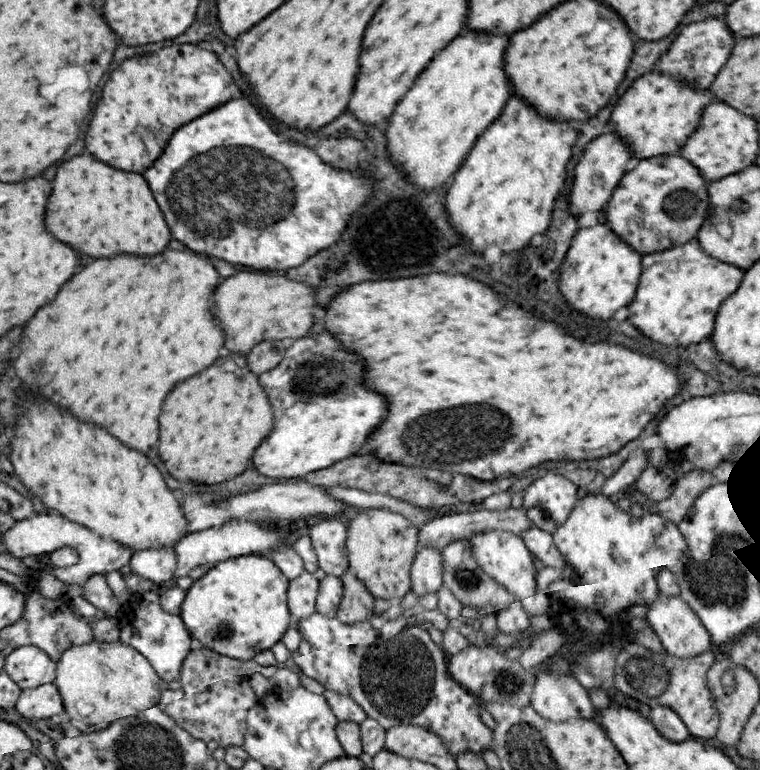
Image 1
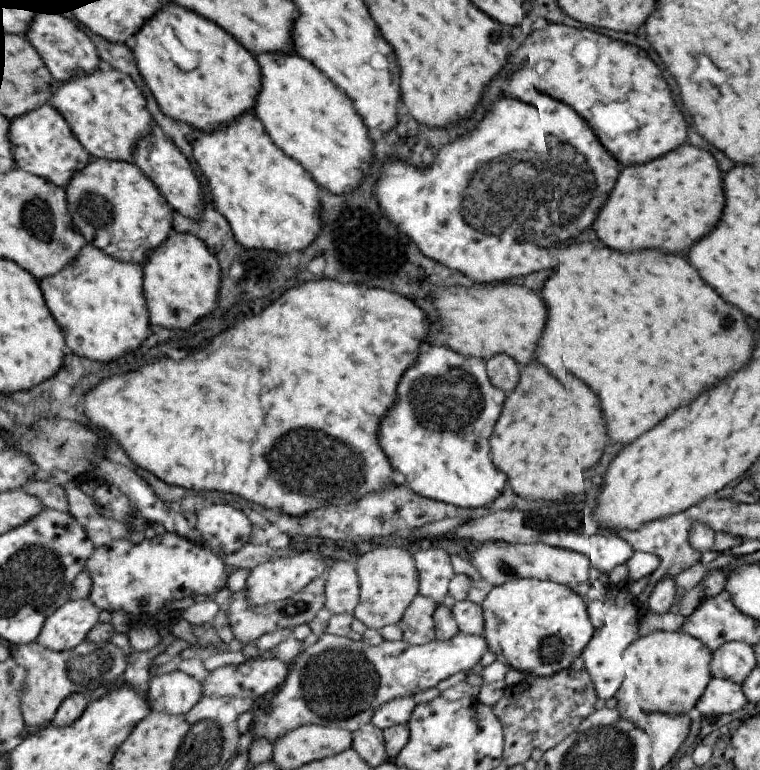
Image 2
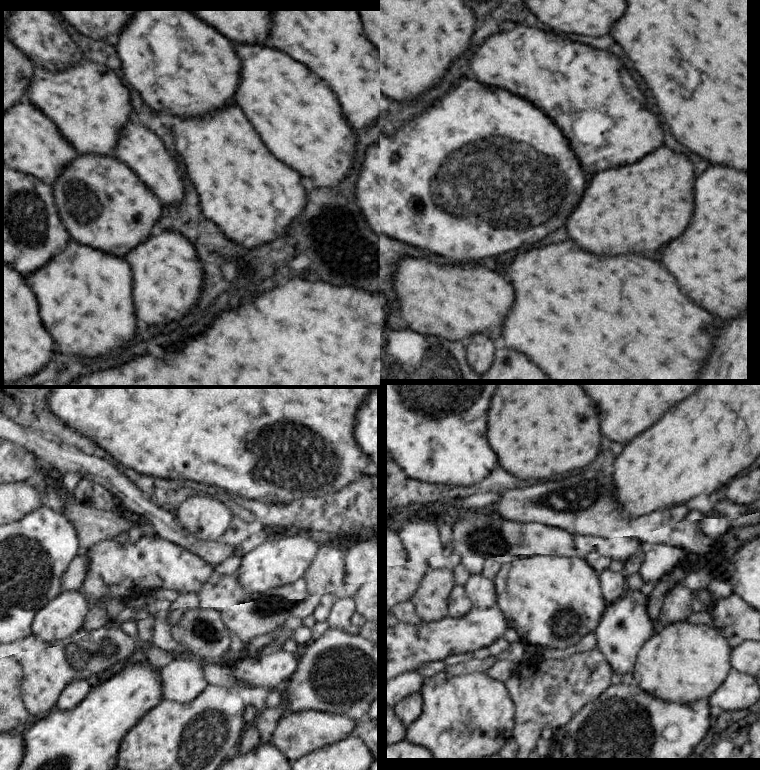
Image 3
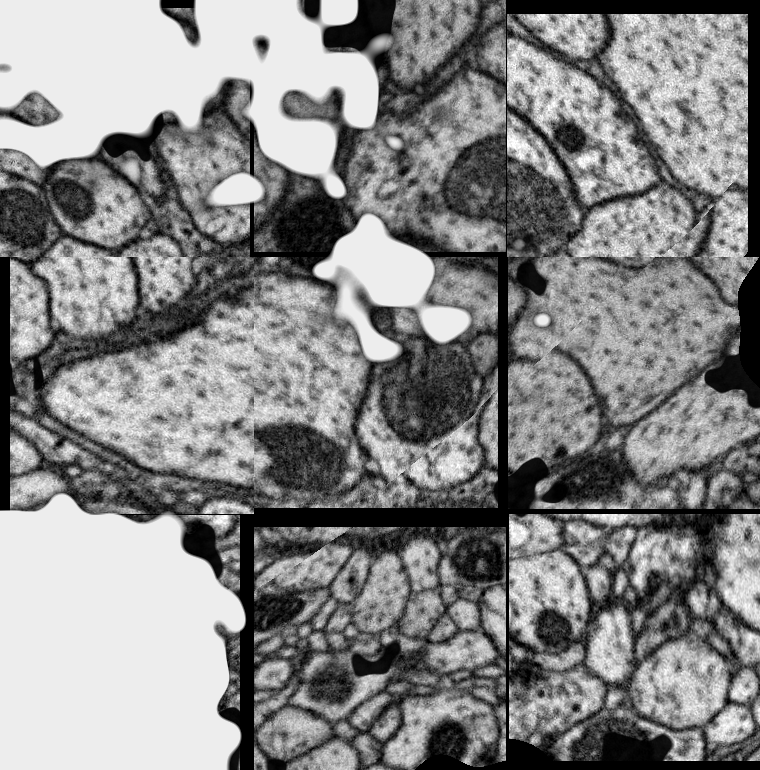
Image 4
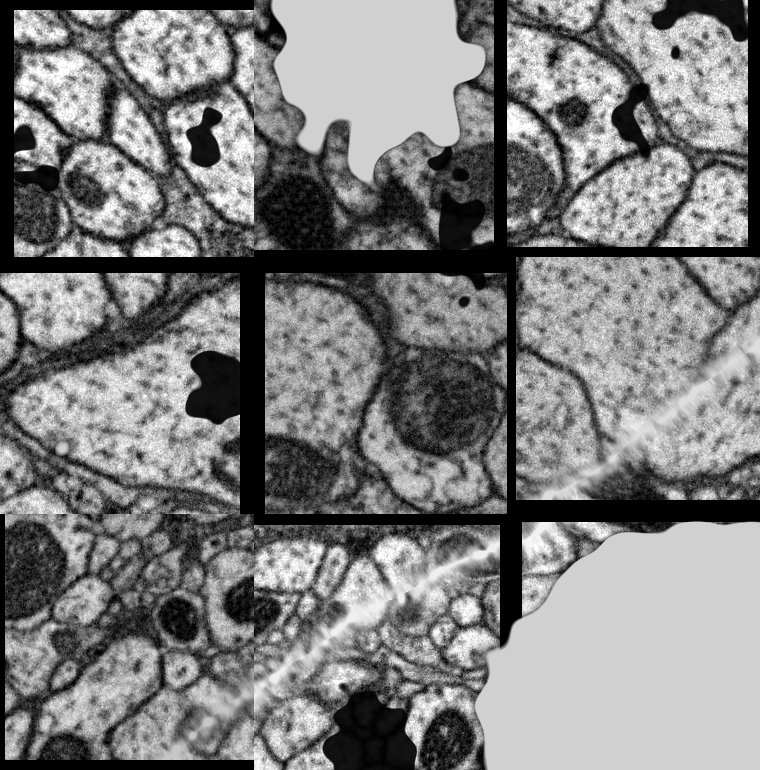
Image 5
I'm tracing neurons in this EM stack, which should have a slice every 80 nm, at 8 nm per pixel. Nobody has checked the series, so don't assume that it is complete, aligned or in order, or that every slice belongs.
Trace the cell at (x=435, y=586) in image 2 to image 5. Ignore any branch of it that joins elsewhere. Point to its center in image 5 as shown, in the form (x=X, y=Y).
(x=400, y=558)

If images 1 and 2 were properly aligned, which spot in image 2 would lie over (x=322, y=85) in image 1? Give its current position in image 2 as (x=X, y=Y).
(x=434, y=94)

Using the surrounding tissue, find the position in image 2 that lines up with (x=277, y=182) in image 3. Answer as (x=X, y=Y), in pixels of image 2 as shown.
(x=285, y=180)

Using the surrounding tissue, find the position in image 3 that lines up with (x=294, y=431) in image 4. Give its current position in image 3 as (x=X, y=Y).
(x=278, y=427)

